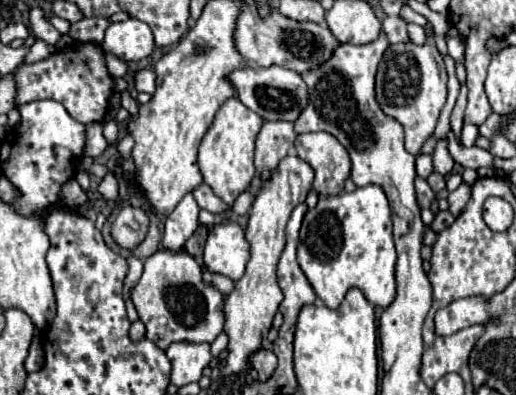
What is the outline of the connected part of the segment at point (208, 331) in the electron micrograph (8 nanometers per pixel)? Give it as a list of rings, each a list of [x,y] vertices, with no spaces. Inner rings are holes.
[[[159,250],[153,256],[145,260],[143,276],[137,284],[137,288],[131,294],[131,300],[137,308],[139,320],[147,328],[147,340],[157,344],[161,350],[167,350],[173,342],[213,342],[217,334],[223,330],[223,296],[213,286],[207,286],[201,278],[201,266],[191,258],[185,250],[171,252],[171,250]]]

